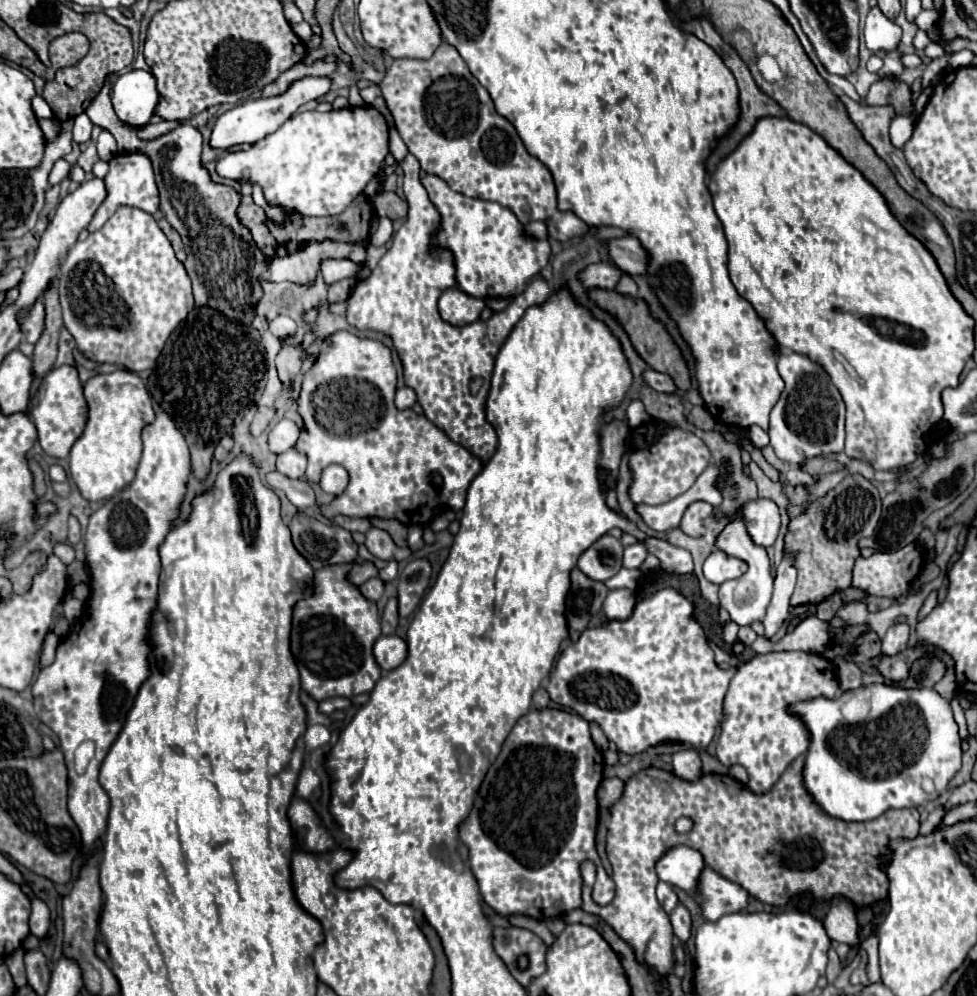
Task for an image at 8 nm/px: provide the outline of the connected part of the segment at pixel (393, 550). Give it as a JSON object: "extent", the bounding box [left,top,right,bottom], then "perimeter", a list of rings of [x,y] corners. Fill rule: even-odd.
{"extent":[366,527,411,561],"perimeter":[[[372,527],[366,533],[366,549],[374,557],[378,557],[382,561],[390,561],[390,559],[403,561],[411,555],[409,547],[396,547],[394,541],[390,539],[390,535],[386,531],[382,531],[382,529],[376,529],[376,527]]]}

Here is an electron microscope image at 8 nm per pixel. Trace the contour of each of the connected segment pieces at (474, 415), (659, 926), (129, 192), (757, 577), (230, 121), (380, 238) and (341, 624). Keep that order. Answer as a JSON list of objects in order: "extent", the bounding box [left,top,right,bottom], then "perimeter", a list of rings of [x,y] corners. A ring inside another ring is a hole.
[{"extent":[346,155,550,463],"perimeter":[[[406,155],[400,167],[404,169],[404,195],[408,201],[406,223],[394,235],[390,249],[378,261],[372,275],[366,281],[358,281],[352,289],[346,317],[356,329],[384,331],[392,337],[404,365],[404,381],[416,391],[424,415],[452,441],[460,443],[486,463],[496,451],[496,431],[484,417],[490,389],[488,375],[492,377],[494,359],[504,339],[530,305],[546,301],[550,287],[540,275],[536,275],[528,289],[516,297],[508,309],[494,313],[488,321],[476,321],[464,327],[454,327],[442,321],[436,303],[438,297],[456,283],[452,255],[428,247],[430,237],[438,229],[440,215],[420,183],[420,165],[416,157]],[[480,377],[484,377],[484,383],[476,393],[472,393],[472,381]]]},{"extent":[582,757,918,975],"perimeter":[[[804,757],[794,759],[784,775],[776,781],[776,785],[756,795],[746,785],[730,775],[702,775],[698,781],[688,783],[678,779],[674,773],[648,767],[626,781],[624,795],[618,803],[612,805],[612,819],[608,825],[608,839],[606,839],[606,853],[612,865],[612,879],[616,883],[616,897],[610,905],[598,907],[594,905],[590,891],[594,871],[582,871],[582,909],[586,913],[598,915],[604,919],[628,945],[632,945],[636,953],[636,961],[648,965],[658,975],[668,975],[674,967],[674,949],[672,949],[672,927],[668,913],[660,907],[656,899],[656,883],[658,875],[654,871],[654,863],[660,859],[664,851],[674,845],[692,845],[698,849],[710,869],[714,869],[724,879],[738,883],[744,891],[748,891],[754,899],[782,907],[792,897],[810,893],[814,901],[826,901],[830,897],[844,897],[854,907],[870,907],[876,901],[888,897],[888,879],[884,871],[880,871],[880,863],[886,861],[886,845],[890,839],[896,837],[916,837],[918,835],[918,811],[916,809],[888,809],[884,815],[872,821],[862,823],[846,823],[840,819],[828,817],[806,793],[802,787],[802,765]],[[680,817],[692,819],[694,827],[688,833],[676,833],[674,823]]]},{"extent":[88,153,160,233],"perimeter":[[[118,153],[118,155],[114,155],[110,159],[110,171],[108,171],[108,175],[104,179],[106,179],[106,187],[108,187],[110,193],[106,195],[104,203],[94,213],[94,219],[90,221],[90,225],[88,225],[90,233],[100,229],[120,205],[138,207],[138,209],[142,209],[146,213],[156,213],[158,211],[158,203],[160,203],[158,189],[156,189],[156,183],[154,183],[152,165],[150,165],[146,155],[142,155],[142,153]]]},{"extent":[716,509,774,627],"perimeter":[[[740,509],[736,511],[736,515],[726,523],[726,527],[718,533],[716,537],[716,547],[724,553],[728,553],[730,557],[738,557],[748,565],[748,571],[732,581],[726,581],[720,585],[720,607],[724,607],[730,613],[730,619],[740,625],[740,627],[748,627],[754,621],[762,621],[764,613],[770,605],[772,599],[772,591],[774,591],[774,577],[770,573],[770,559],[764,547],[756,545],[750,537],[748,537],[748,527],[744,525],[744,517],[740,517]]]},{"extent":[210,77,332,149],"perimeter":[[[304,77],[304,79],[294,81],[282,95],[250,99],[238,107],[226,111],[224,115],[220,115],[216,119],[212,135],[210,135],[210,147],[212,149],[230,149],[234,145],[244,145],[244,143],[254,145],[262,137],[274,133],[284,121],[288,121],[300,105],[314,101],[314,99],[322,99],[324,95],[328,95],[330,87],[332,87],[332,81],[328,77]]]},{"extent":[370,217,392,247],"perimeter":[[[382,217],[382,219],[378,221],[378,229],[374,231],[370,243],[372,243],[374,247],[380,247],[380,245],[388,243],[390,237],[392,237],[392,221],[390,221],[388,217]]]},{"extent":[292,565,380,701],"perimeter":[[[330,565],[316,571],[314,595],[294,607],[292,653],[298,663],[302,689],[316,701],[370,693],[380,679],[372,645],[380,637],[376,603],[364,599],[358,587],[346,581],[352,565]]]}]

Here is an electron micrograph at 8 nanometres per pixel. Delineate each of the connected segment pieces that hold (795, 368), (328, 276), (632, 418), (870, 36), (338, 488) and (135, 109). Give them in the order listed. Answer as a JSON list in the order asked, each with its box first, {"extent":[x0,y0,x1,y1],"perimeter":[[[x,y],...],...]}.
[{"extent":[770,351,844,465],"perimeter":[[[790,351],[778,357],[778,373],[784,379],[784,391],[770,411],[770,445],[776,455],[788,463],[800,465],[806,457],[838,453],[844,449],[844,401],[824,367],[808,355]]]},{"extent":[322,259,360,283],"perimeter":[[[348,259],[342,261],[324,261],[322,263],[322,277],[328,283],[340,281],[344,277],[356,277],[360,273],[360,265],[352,265]]]},{"extent":[628,401,650,429],"perimeter":[[[632,401],[630,405],[628,405],[628,425],[632,427],[632,429],[636,429],[638,425],[642,425],[642,423],[646,423],[650,417],[644,413],[644,405],[640,403],[640,401]]]},{"extent":[864,7,902,51],"perimeter":[[[872,7],[868,17],[866,17],[866,25],[864,25],[864,41],[866,47],[870,51],[890,51],[896,49],[900,43],[900,35],[902,29],[890,21],[878,7]]]},{"extent":[320,465,348,495],"perimeter":[[[328,465],[324,471],[322,471],[322,477],[320,477],[320,487],[326,491],[326,493],[332,493],[332,495],[340,495],[346,485],[348,485],[348,471],[342,467],[342,465]]]},{"extent":[112,71,156,127],"perimeter":[[[128,71],[116,77],[112,87],[112,105],[122,123],[130,127],[146,125],[156,103],[156,79],[150,71]]]}]

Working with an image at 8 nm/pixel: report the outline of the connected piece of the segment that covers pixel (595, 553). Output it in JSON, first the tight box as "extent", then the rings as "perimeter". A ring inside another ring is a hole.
{"extent":[578,535,622,581],"perimeter":[[[602,535],[580,557],[578,569],[594,581],[606,581],[622,569],[622,543],[612,535]]]}

